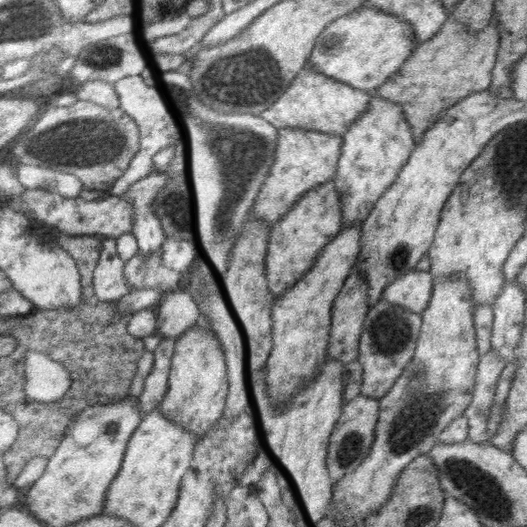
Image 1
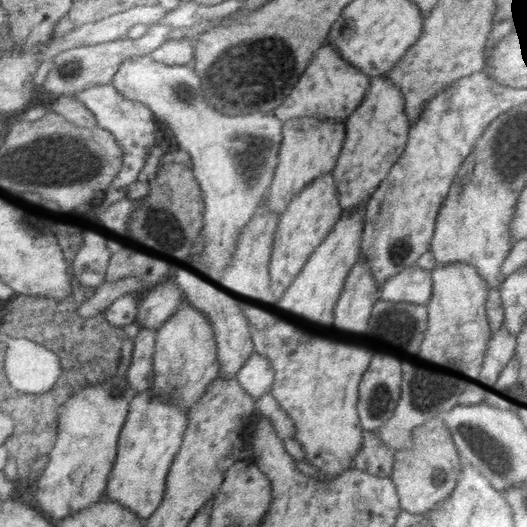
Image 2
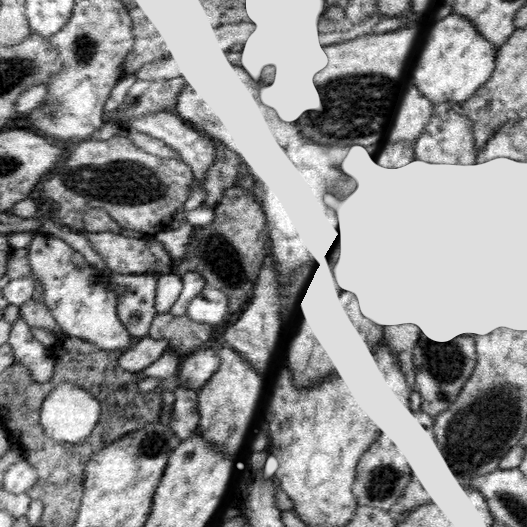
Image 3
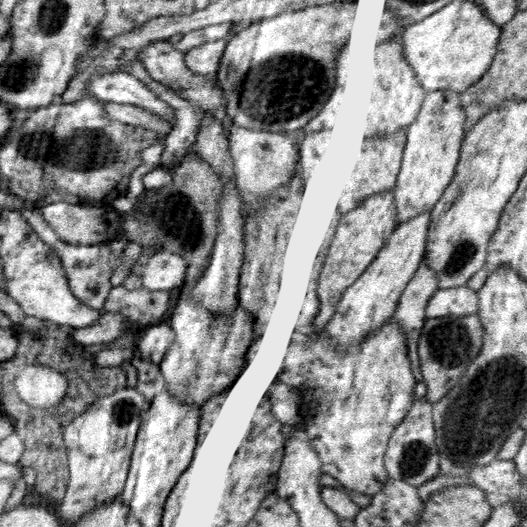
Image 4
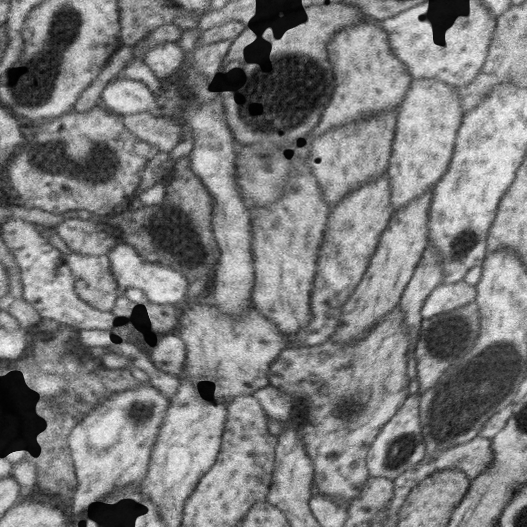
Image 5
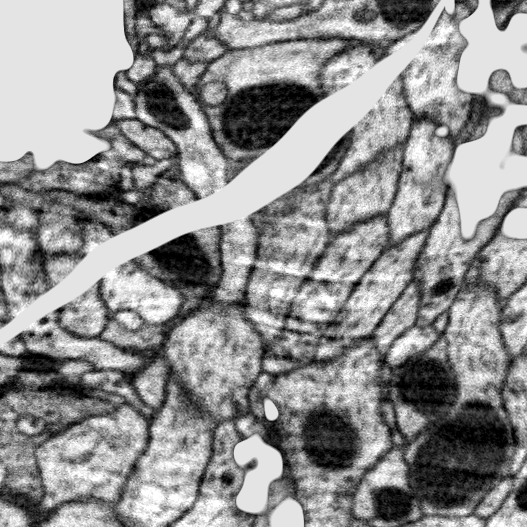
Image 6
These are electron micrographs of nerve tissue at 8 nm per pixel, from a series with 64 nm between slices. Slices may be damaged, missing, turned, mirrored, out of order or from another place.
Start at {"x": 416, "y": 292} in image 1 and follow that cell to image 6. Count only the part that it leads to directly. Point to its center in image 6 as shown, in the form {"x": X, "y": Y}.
{"x": 415, "y": 342}

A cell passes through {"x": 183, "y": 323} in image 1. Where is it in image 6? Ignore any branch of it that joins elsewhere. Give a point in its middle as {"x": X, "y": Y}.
{"x": 152, "y": 385}

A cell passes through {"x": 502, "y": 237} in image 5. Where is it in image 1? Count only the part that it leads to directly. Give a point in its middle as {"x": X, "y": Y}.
{"x": 484, "y": 216}

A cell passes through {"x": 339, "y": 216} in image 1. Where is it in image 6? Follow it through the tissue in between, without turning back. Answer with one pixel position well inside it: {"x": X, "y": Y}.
{"x": 353, "y": 254}

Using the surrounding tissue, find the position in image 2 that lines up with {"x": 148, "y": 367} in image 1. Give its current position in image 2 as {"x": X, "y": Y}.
{"x": 130, "y": 355}

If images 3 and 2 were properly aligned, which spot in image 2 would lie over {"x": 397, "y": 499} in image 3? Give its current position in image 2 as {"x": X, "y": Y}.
{"x": 393, "y": 419}

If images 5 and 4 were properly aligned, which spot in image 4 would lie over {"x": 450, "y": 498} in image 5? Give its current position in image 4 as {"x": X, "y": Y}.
{"x": 471, "y": 519}

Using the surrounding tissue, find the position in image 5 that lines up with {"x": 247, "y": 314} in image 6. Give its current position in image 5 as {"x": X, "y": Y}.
{"x": 260, "y": 294}

